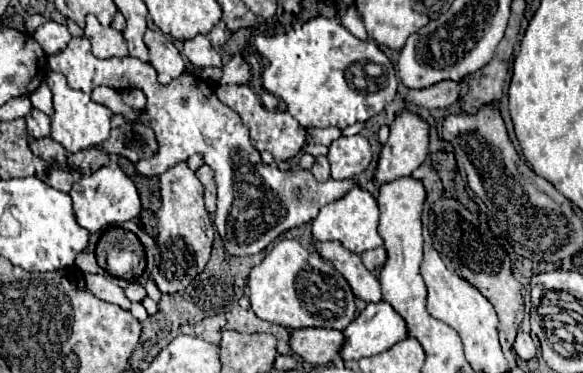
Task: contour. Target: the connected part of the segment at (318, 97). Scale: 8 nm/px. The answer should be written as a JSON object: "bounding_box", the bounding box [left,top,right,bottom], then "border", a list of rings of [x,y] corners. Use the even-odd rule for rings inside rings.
{"bounding_box":[262,18,398,130],"border":[[[314,18],[302,24],[298,30],[288,30],[280,36],[264,38],[266,44],[262,48],[262,56],[268,58],[268,68],[262,74],[264,88],[286,102],[288,112],[304,126],[304,128],[328,128],[336,126],[344,130],[354,122],[366,122],[380,114],[386,104],[390,104],[396,96],[398,80],[394,68],[386,54],[372,42],[360,42],[348,30],[340,26],[340,18]]]}

